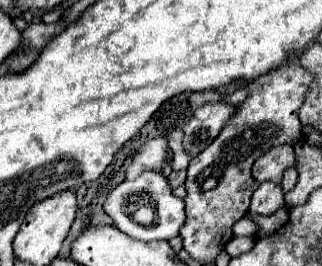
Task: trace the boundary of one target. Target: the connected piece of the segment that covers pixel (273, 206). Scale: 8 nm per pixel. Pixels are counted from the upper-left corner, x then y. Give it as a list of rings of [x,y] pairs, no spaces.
[[[266,181],[266,183],[260,183],[260,187],[254,191],[250,201],[250,211],[256,215],[272,215],[282,205],[284,205],[282,187]]]

